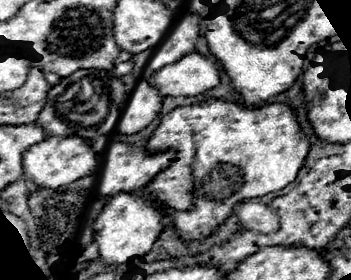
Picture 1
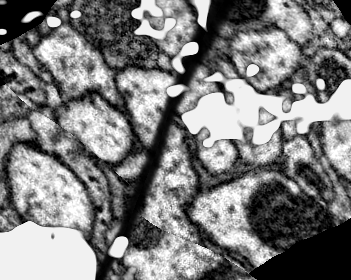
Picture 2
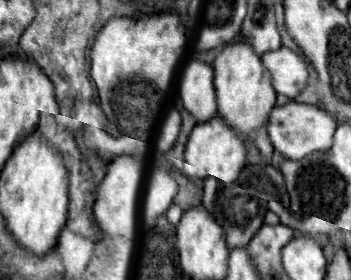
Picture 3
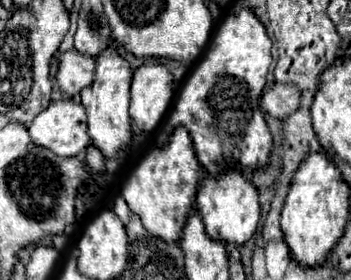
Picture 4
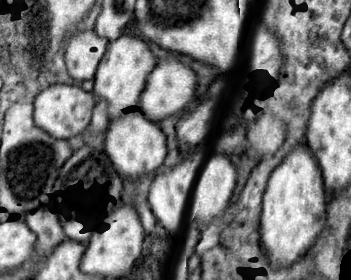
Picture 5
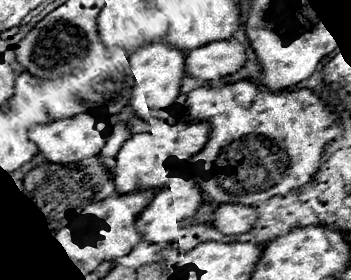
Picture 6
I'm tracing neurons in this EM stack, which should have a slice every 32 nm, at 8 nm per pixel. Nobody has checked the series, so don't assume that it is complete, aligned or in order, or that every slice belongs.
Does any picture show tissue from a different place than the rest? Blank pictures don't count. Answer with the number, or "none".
none

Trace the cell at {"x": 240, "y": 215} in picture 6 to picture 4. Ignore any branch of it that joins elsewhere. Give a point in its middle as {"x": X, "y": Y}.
{"x": 279, "y": 103}

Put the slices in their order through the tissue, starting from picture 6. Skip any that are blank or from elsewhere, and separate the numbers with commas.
6, 5, 2, 3, 4, 1

